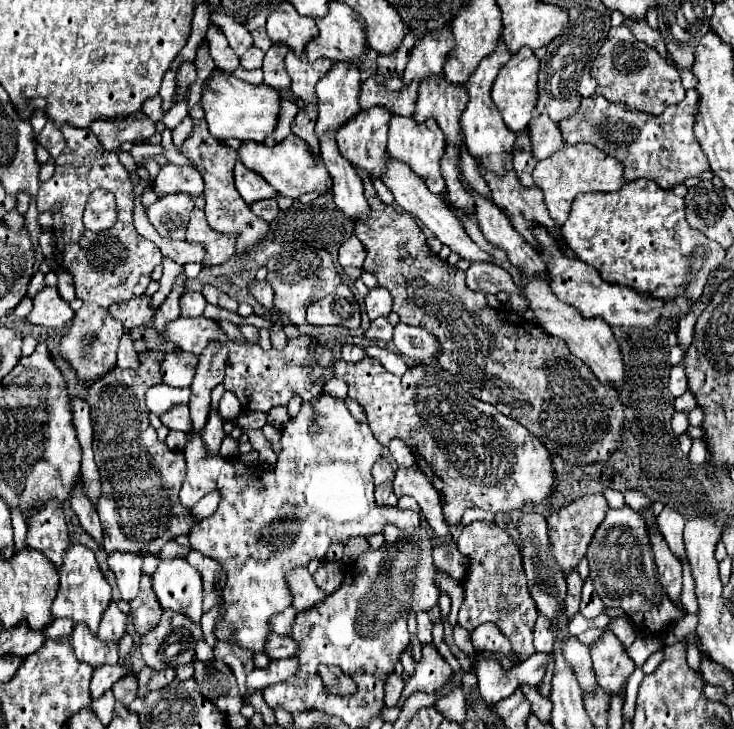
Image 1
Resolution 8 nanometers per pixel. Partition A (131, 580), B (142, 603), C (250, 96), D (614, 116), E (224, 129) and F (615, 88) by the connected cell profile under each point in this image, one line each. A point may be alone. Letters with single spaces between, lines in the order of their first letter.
A
B
C E
D
F

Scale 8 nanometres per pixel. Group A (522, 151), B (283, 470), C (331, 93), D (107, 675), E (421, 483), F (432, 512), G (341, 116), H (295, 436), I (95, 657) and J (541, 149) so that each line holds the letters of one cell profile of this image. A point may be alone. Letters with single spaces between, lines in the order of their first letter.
A
B H
C G
D
E F
I
J

